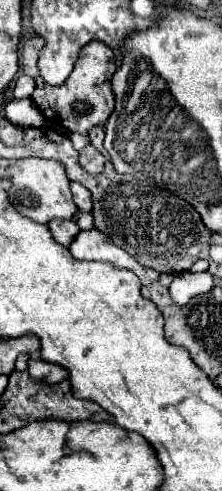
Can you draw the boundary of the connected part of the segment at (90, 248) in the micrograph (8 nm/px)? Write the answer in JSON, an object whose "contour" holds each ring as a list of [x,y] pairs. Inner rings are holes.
{"contour":[[[96,228],[88,232],[80,232],[70,244],[70,252],[78,260],[104,260],[104,262],[112,262],[118,268],[128,268],[142,280],[142,284],[150,284],[160,278],[158,270],[140,266],[128,252],[124,252],[120,246],[116,246],[106,234],[102,234]]]}

